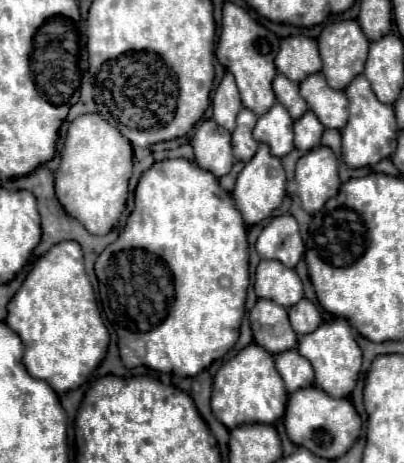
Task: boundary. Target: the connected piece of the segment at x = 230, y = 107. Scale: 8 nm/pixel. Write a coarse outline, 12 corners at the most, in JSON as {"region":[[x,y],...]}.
{"region":[[226,72],[212,98],[214,120],[232,132],[242,108]]}

